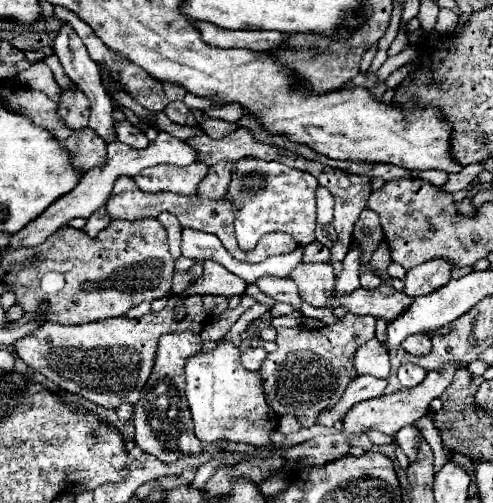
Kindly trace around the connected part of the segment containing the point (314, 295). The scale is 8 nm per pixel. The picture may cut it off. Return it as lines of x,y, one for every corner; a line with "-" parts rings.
300,262
292,270
290,278
296,282
302,300
312,306
326,306
334,292
334,274
330,264

